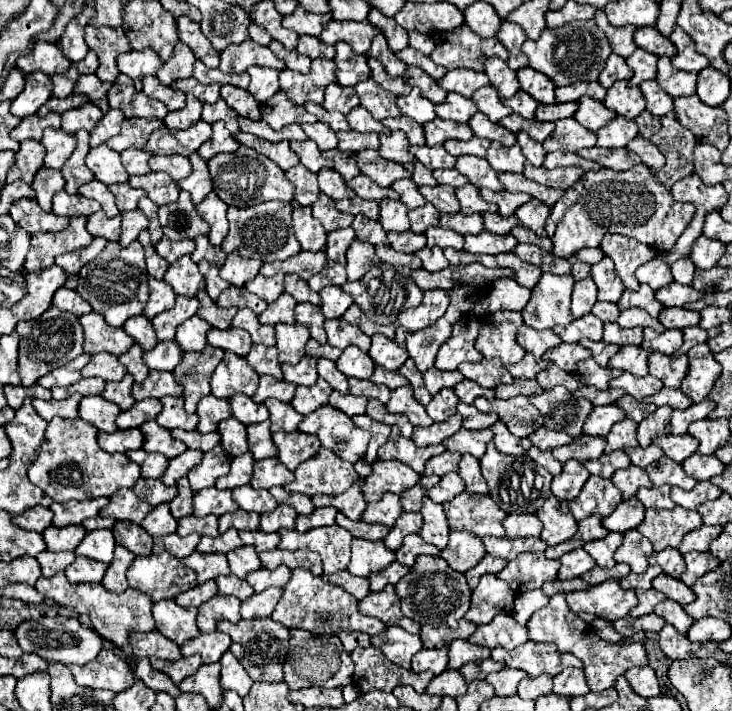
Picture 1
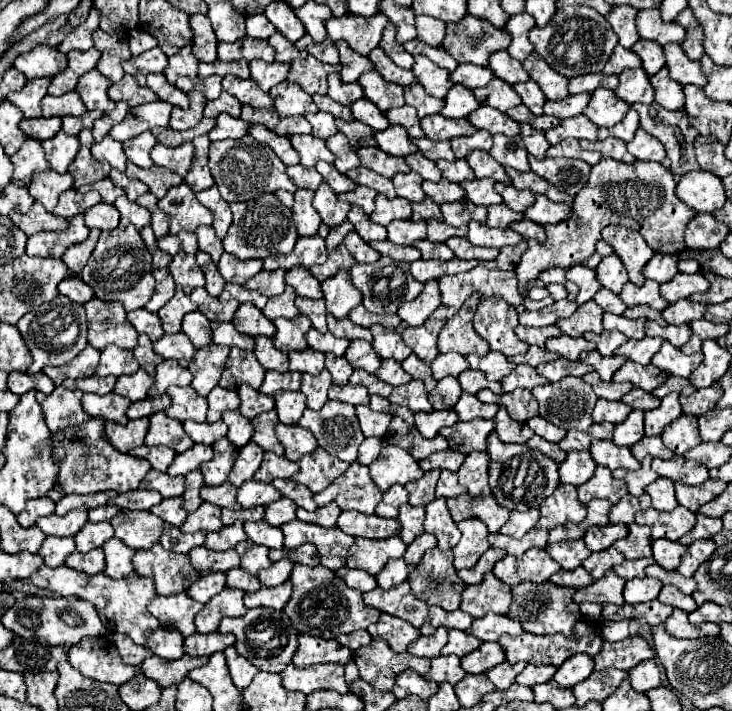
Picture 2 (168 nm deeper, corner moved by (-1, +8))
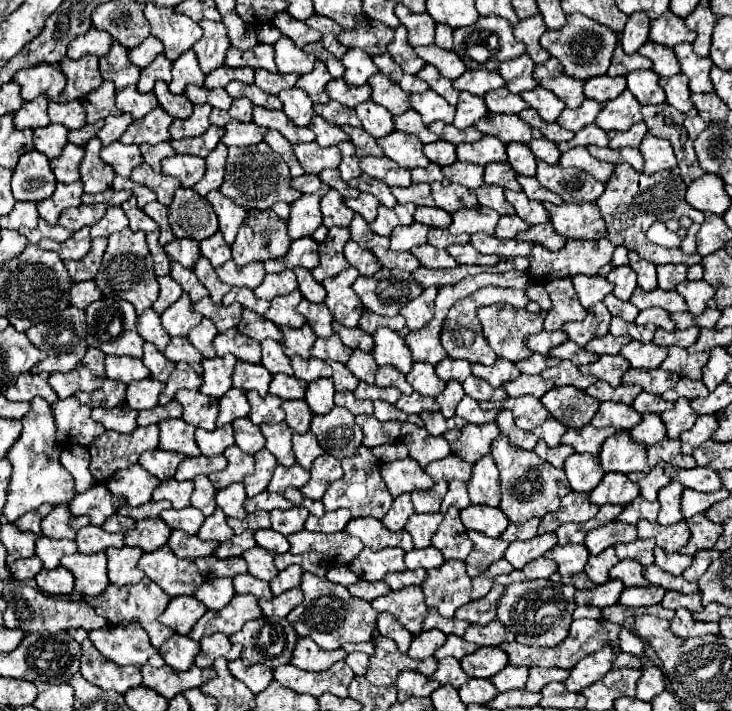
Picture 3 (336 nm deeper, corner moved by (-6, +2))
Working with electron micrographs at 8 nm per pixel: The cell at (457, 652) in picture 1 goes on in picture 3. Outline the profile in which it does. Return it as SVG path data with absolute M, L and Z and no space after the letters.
M448 635L448 641L442 645L442 649L436 651L436 659L444 659L444 657L454 657L454 659L462 659L470 653L474 653L478 649L478 645L464 641L458 635Z

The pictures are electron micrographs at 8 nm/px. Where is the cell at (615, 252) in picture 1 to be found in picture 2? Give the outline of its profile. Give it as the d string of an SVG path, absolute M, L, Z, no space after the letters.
M609 225L603 229L603 241L607 241L615 249L625 269L629 271L631 281L635 285L643 285L645 277L641 271L647 265L647 261L653 257L653 251L645 243L645 239L637 231L631 231L629 227Z

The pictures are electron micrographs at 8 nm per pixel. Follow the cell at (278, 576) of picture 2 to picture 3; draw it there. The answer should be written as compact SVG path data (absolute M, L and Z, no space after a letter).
M292 565L292 567L280 571L280 573L270 581L272 593L274 593L274 595L280 595L280 593L284 593L284 591L288 591L288 589L298 587L302 573L304 573L304 571L300 569L300 565Z

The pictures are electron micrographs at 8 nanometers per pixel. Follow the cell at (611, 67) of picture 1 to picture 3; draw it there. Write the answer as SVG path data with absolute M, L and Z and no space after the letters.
M618 43L616 51L614 51L614 57L612 57L612 65L608 69L608 75L612 75L612 77L628 75L630 71L636 71L636 69L652 69L652 63L646 57L640 57L638 53L626 55L622 45Z

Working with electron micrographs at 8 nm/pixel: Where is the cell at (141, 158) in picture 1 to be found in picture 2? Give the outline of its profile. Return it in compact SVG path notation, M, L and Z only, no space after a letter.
M143 133L139 137L133 137L129 141L123 143L123 149L127 153L127 159L131 163L135 163L137 167L151 167L153 161L149 157L149 151L157 145L157 139L151 135L151 133Z

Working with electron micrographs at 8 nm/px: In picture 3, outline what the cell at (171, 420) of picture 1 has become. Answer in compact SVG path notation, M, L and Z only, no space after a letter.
M180 389L176 393L176 401L184 407L182 419L194 427L202 427L206 431L212 431L218 417L218 399L204 397L200 391L188 391Z

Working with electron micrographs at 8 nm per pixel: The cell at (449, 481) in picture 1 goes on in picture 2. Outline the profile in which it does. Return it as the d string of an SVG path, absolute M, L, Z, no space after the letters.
M447 469L441 471L441 477L439 477L439 483L437 483L437 489L435 489L435 497L457 497L465 493L465 487L459 485L457 481L457 473L451 473Z

